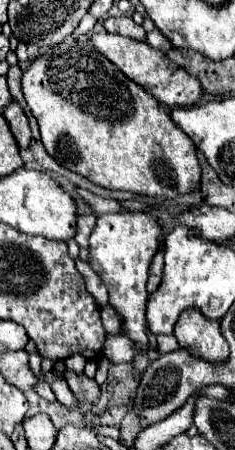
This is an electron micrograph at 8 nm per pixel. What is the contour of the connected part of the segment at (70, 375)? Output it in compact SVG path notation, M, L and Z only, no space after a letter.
M65 370L65 378L77 400L95 402L99 398L99 386L93 378L87 378L85 374L75 374L71 370Z

